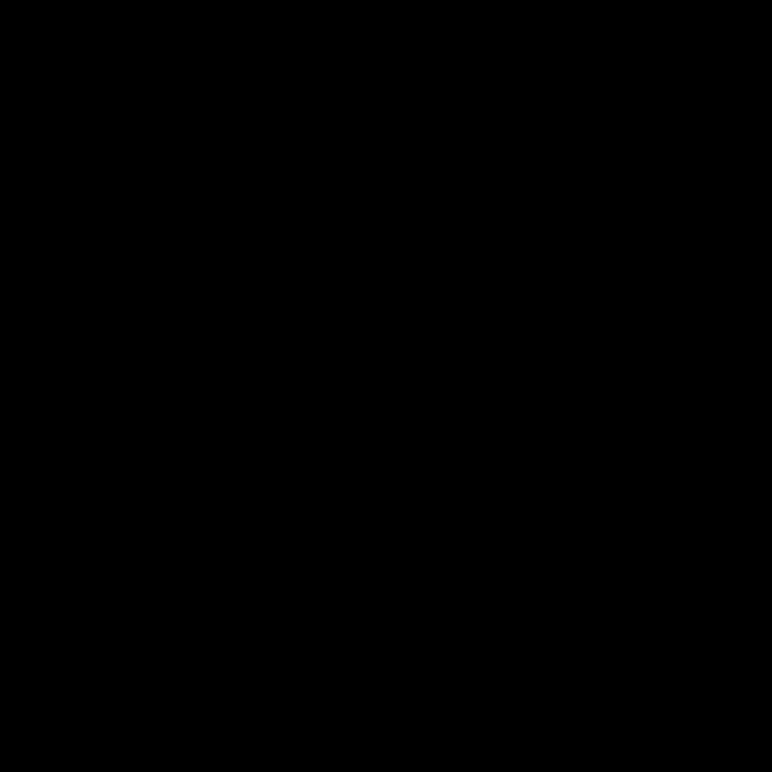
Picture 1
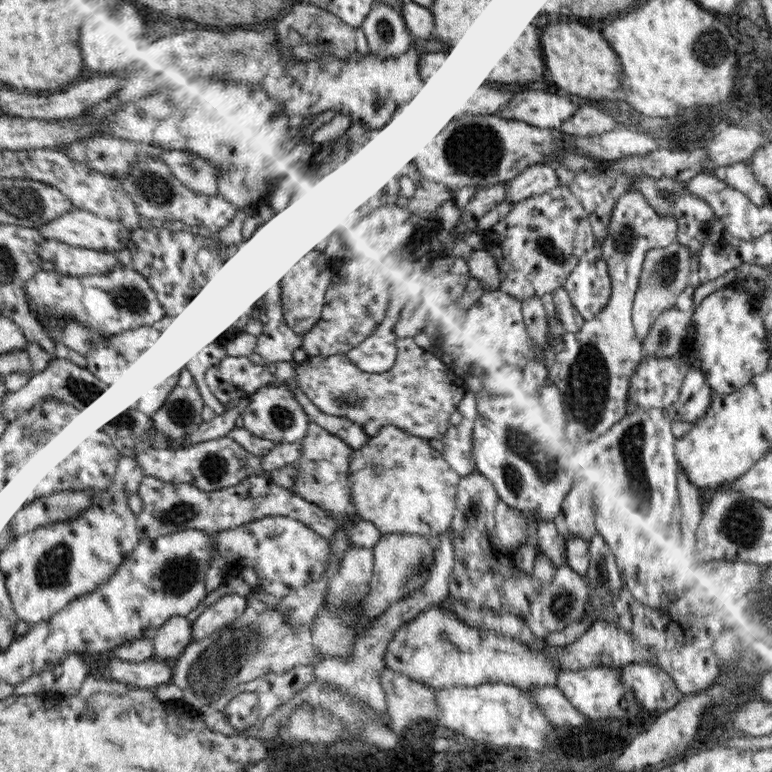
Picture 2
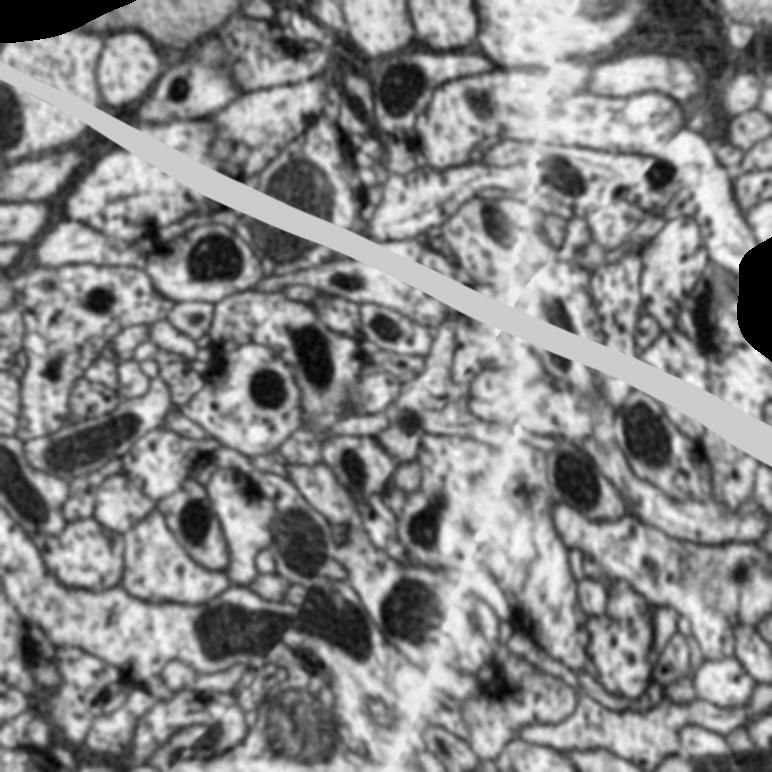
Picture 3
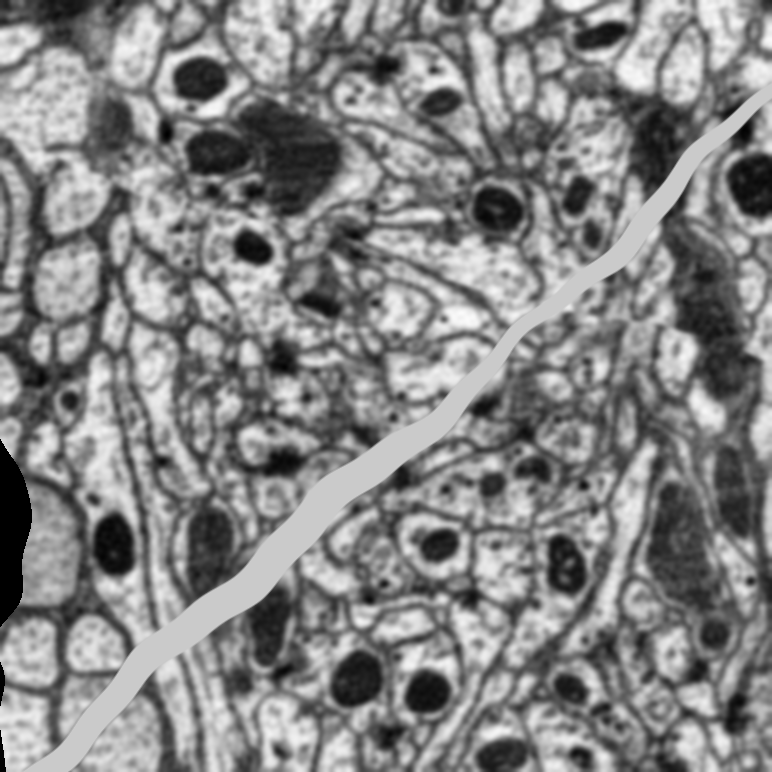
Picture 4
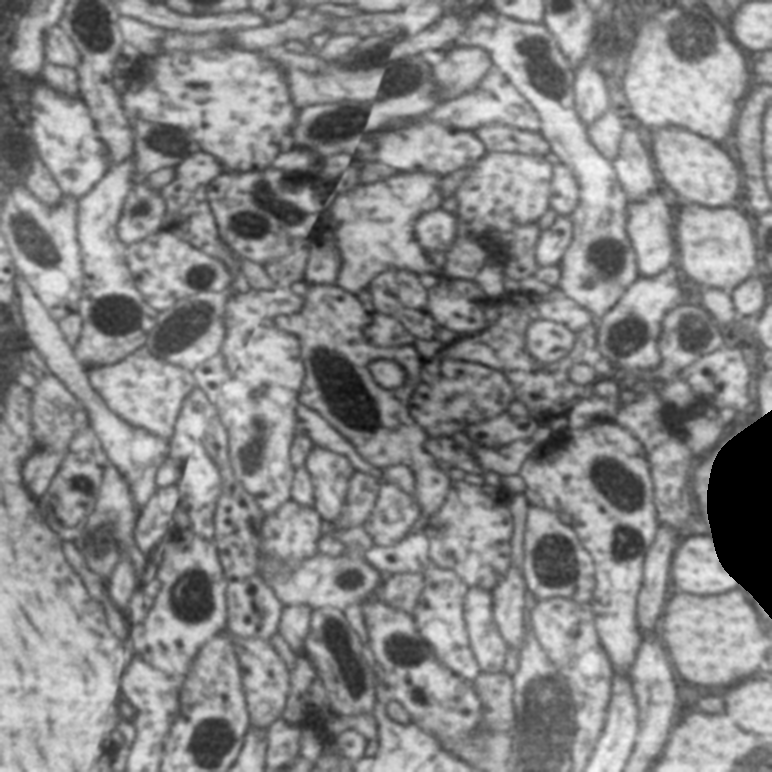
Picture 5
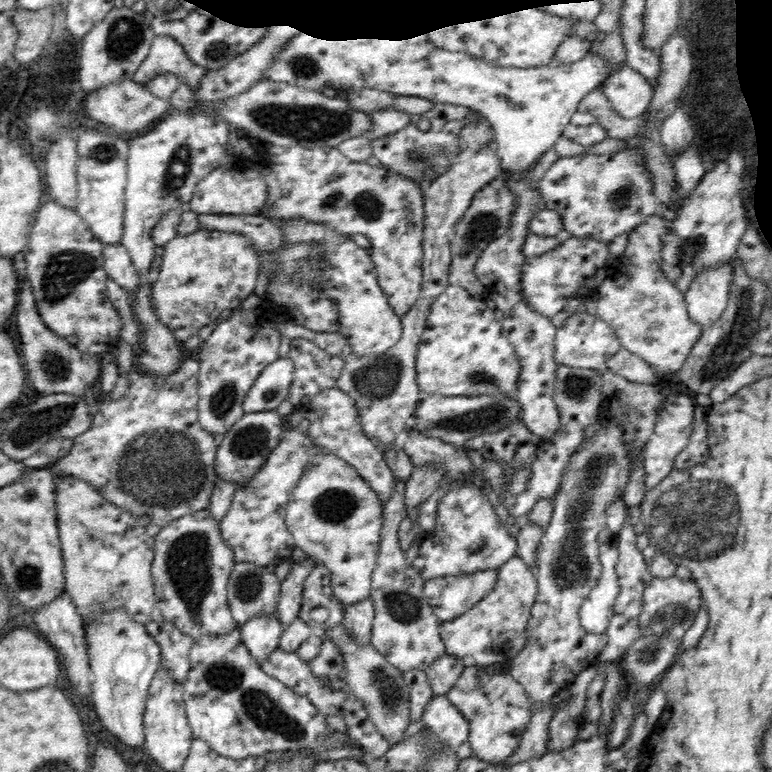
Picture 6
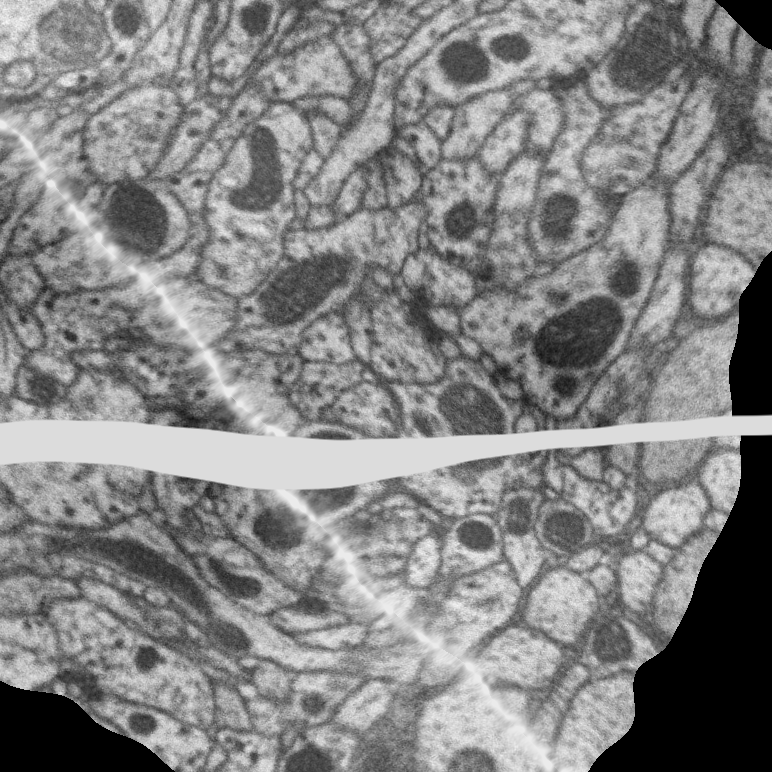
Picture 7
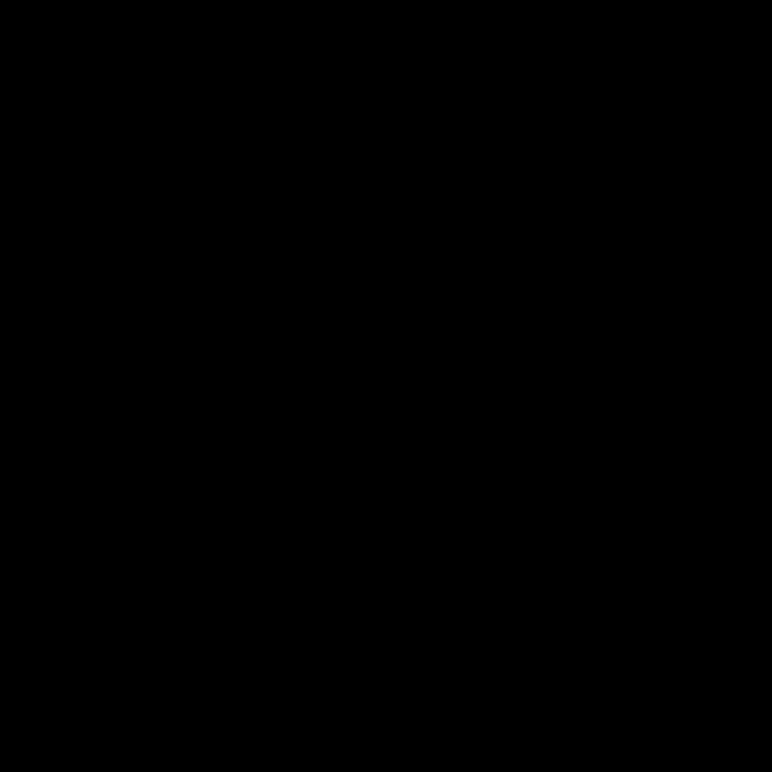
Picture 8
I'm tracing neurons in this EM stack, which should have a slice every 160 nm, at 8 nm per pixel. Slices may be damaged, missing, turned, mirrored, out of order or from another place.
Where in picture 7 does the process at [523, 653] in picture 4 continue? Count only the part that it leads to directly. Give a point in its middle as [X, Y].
[202, 115]

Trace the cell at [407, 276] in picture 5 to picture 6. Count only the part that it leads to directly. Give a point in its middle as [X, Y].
[316, 371]

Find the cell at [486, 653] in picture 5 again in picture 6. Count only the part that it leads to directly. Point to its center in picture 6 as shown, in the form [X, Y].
[260, 634]

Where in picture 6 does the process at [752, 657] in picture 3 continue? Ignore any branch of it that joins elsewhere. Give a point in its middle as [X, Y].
[349, 50]

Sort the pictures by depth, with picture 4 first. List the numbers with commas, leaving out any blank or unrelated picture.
4, 2, 5, 7, 6, 3

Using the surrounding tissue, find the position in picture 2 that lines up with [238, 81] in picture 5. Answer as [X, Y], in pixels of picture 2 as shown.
[643, 488]

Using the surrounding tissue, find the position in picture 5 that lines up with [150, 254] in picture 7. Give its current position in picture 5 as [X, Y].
[213, 299]

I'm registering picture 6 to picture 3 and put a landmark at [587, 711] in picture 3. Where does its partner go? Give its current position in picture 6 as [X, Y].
[658, 223]

